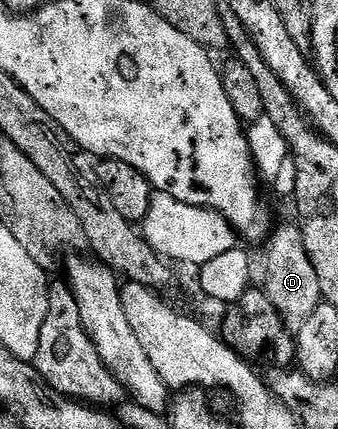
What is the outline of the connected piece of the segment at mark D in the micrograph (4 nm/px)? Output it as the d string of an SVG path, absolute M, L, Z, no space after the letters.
M297 223L291 225L278 224L267 238L269 254L265 257L265 294L275 303L279 315L290 330L296 331L307 323L311 311L322 305L319 278L315 275L314 264L308 258L304 247L303 235Z

